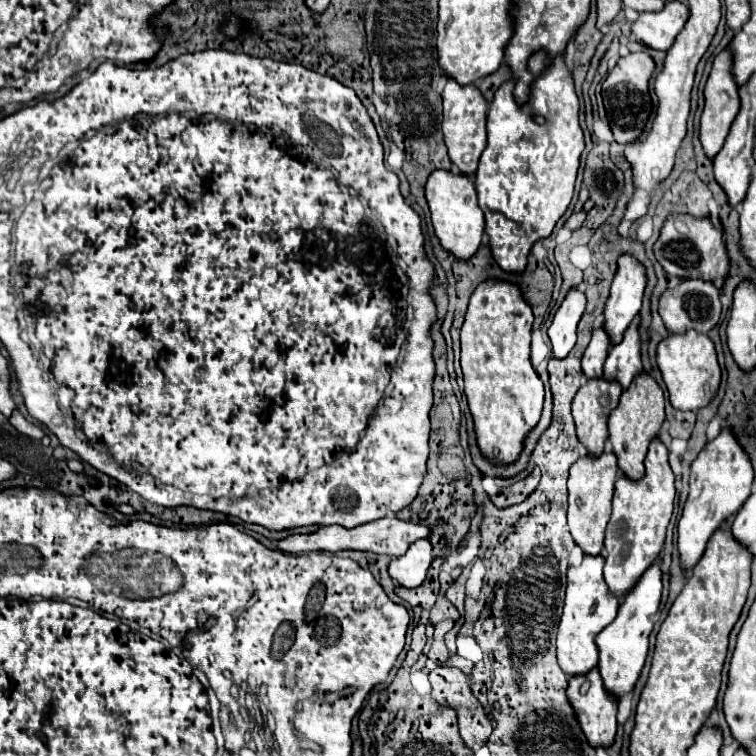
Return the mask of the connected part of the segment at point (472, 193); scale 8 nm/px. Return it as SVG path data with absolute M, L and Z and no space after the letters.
M439 169L431 173L431 177L427 179L425 197L429 203L429 211L431 211L431 223L433 223L433 229L441 247L447 253L451 253L457 261L469 261L481 245L483 227L485 227L483 211L477 205L477 191L475 191L471 177L461 175L461 173L455 175L451 171Z

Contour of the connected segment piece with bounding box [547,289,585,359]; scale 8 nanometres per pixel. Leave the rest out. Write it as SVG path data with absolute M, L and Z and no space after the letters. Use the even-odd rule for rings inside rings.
M571 289L565 301L561 303L559 311L555 313L555 319L547 331L555 359L565 359L569 351L575 347L577 341L575 329L583 315L583 309L585 309L585 293Z

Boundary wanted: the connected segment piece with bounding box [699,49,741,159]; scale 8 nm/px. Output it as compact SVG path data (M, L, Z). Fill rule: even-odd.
M725 49L715 57L711 75L709 75L707 85L705 85L705 109L703 109L703 115L701 115L699 139L703 143L703 151L709 159L713 159L721 151L721 147L723 147L727 135L729 135L731 123L735 121L735 117L739 113L739 107L741 107L739 93L735 89L735 81L731 81L731 75L727 73L727 69L731 69L731 61L727 61L727 49Z

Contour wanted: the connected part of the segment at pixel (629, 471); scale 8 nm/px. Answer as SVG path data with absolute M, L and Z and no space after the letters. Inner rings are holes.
M641 373L639 377L635 377L631 387L627 391L623 391L619 405L617 405L615 411L611 411L609 423L607 423L611 451L617 457L619 471L623 475L627 475L631 481L639 481L643 477L643 473L645 473L643 461L645 461L649 443L659 435L659 429L661 429L663 421L665 421L663 391L655 383L655 379L651 379L651 375Z

